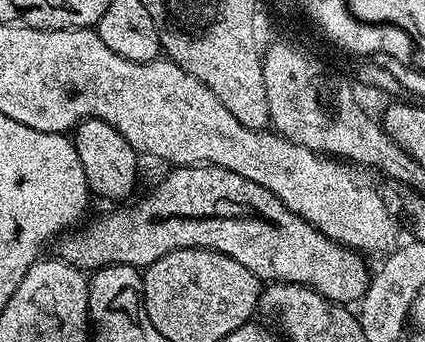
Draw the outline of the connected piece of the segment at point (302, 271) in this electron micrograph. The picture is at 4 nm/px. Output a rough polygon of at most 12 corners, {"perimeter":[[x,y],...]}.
{"perimeter":[[177,166],[58,239],[84,272],[216,250],[358,303],[364,255],[269,188]]}

